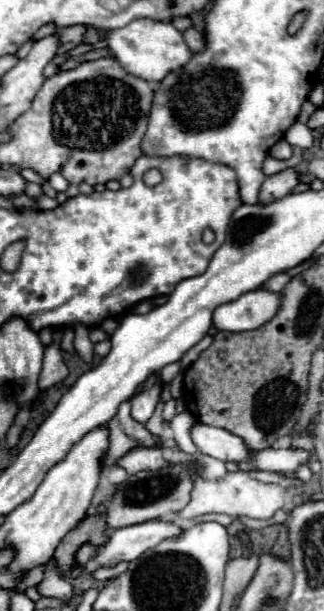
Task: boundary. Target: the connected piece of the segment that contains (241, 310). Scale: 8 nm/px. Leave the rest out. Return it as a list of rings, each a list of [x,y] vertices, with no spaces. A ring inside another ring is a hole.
[[[256,289],[240,295],[236,301],[220,305],[212,315],[212,325],[218,331],[250,331],[258,329],[278,311],[278,293]]]

